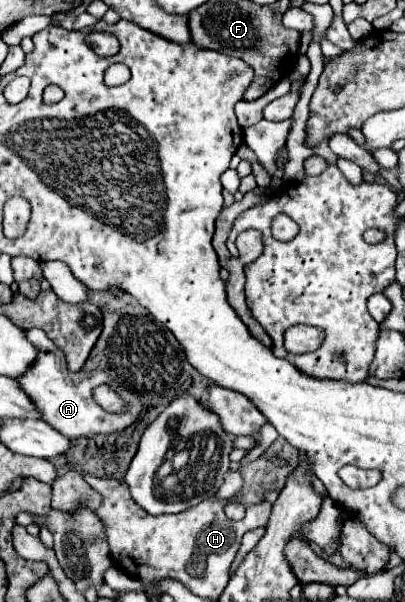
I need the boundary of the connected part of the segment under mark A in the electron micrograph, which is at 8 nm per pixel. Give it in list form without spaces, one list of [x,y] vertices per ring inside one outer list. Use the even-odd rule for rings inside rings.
[[[30,329],[24,333],[26,333],[26,339],[30,339],[34,347],[38,347],[38,363],[34,363],[34,367],[30,367],[30,371],[26,371],[22,379],[16,379],[16,383],[26,391],[26,395],[30,395],[30,399],[34,399],[34,403],[38,403],[38,411],[42,411],[42,419],[50,423],[50,427],[54,427],[58,433],[66,435],[68,439],[92,437],[98,433],[114,433],[128,427],[140,415],[142,407],[138,397],[124,389],[116,389],[118,395],[126,401],[128,409],[124,413],[110,413],[98,407],[98,403],[94,403],[92,389],[104,383],[112,385],[110,375],[106,375],[104,371],[72,373],[66,369],[64,353],[42,333],[42,329]]]

